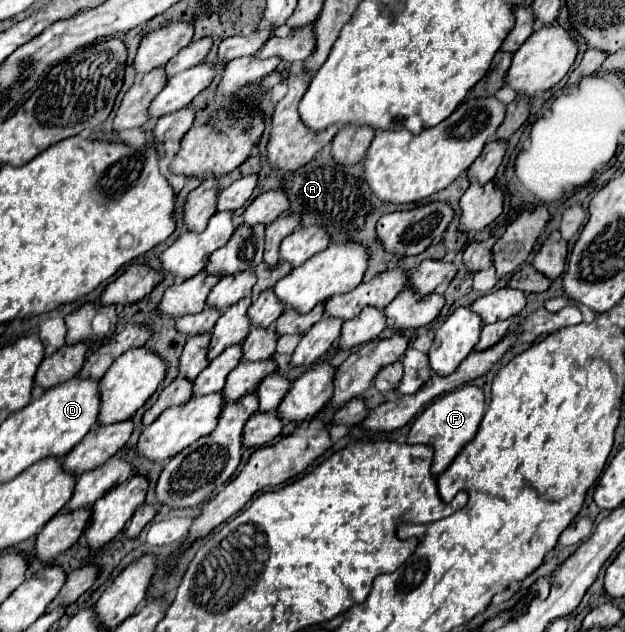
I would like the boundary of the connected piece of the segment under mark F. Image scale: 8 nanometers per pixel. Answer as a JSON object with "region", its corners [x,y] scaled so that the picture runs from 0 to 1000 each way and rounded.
{"region":[[[738,612],[731,619],[715,622],[712,628],[696,631],[658,672],[654,688],[651,688],[651,701],[677,701],[696,710],[693,720],[693,736],[690,745],[693,752],[702,752],[706,745],[712,745],[718,739],[718,733],[728,726],[728,720],[757,695],[757,688],[766,679],[766,669],[773,663],[773,650],[776,650],[776,631],[773,631],[773,619],[766,612]]]}

